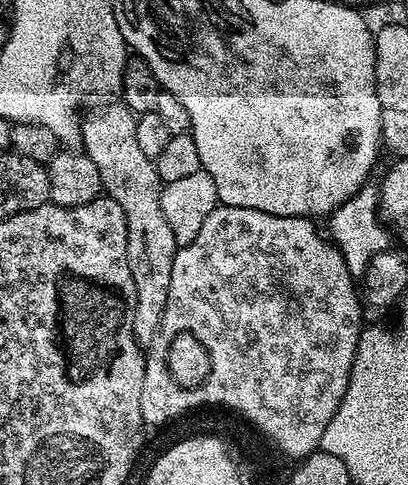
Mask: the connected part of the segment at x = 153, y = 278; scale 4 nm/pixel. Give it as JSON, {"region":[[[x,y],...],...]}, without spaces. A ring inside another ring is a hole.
{"region":[[[122,102],[105,104],[108,104],[105,108],[96,108],[89,116],[83,117],[80,126],[82,151],[92,159],[94,166],[98,166],[101,189],[122,206],[122,214],[126,216],[126,258],[130,262],[136,291],[132,329],[137,341],[148,346],[162,322],[170,270],[174,266],[178,245],[174,230],[170,230],[170,222],[166,222],[166,214],[162,214],[162,181],[153,157],[142,154],[138,147],[136,116]]]}

